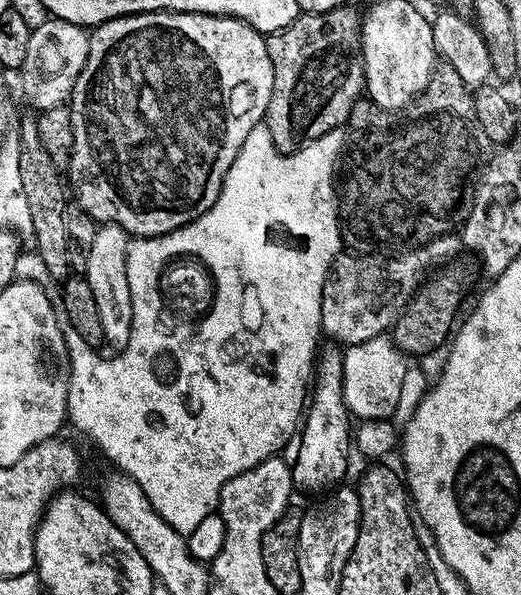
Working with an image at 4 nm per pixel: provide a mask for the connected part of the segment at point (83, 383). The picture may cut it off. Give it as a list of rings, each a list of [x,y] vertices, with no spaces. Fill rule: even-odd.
[[[261,122],[246,134],[246,142],[242,142],[242,150],[238,150],[238,158],[228,171],[228,179],[220,191],[220,199],[214,202],[206,214],[197,220],[191,220],[176,231],[158,236],[131,237],[126,246],[126,278],[129,279],[130,302],[134,306],[134,318],[130,330],[130,342],[115,353],[113,360],[103,360],[95,348],[72,346],[68,349],[68,411],[67,419],[76,423],[80,432],[85,432],[94,443],[100,447],[100,452],[112,464],[117,464],[119,471],[129,476],[143,490],[146,498],[152,503],[154,510],[171,528],[181,534],[187,534],[202,522],[202,518],[213,515],[214,509],[220,503],[220,491],[230,478],[258,466],[262,461],[280,452],[289,466],[298,459],[302,446],[301,433],[297,431],[306,408],[306,397],[310,392],[310,381],[314,376],[314,361],[318,356],[318,345],[322,340],[320,327],[320,311],[322,310],[322,286],[326,282],[326,274],[332,268],[332,263],[342,252],[340,238],[340,218],[338,215],[338,184],[334,177],[338,172],[337,161],[341,159],[346,136],[340,128],[322,134],[322,138],[310,141],[294,152],[281,152],[270,134],[267,123]],[[172,252],[200,252],[208,257],[212,268],[216,268],[214,280],[220,283],[220,304],[216,304],[216,312],[196,332],[188,329],[188,316],[168,316],[168,311],[162,307],[158,298],[158,275],[160,264],[164,264],[164,256],[172,256]]]

